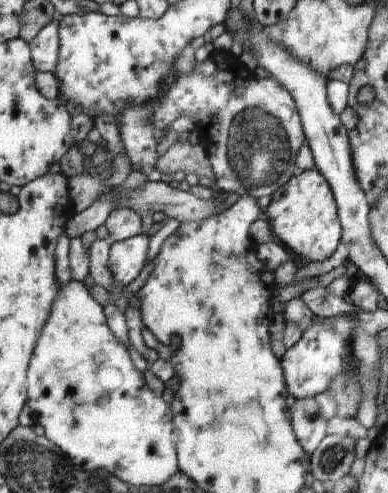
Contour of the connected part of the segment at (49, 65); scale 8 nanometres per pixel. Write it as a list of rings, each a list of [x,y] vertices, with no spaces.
[[[60,16],[49,21],[47,26],[44,26],[37,36],[29,43],[32,47],[32,58],[35,60],[37,70],[39,72],[54,72],[56,71],[56,62],[59,50],[58,39],[58,22]]]

